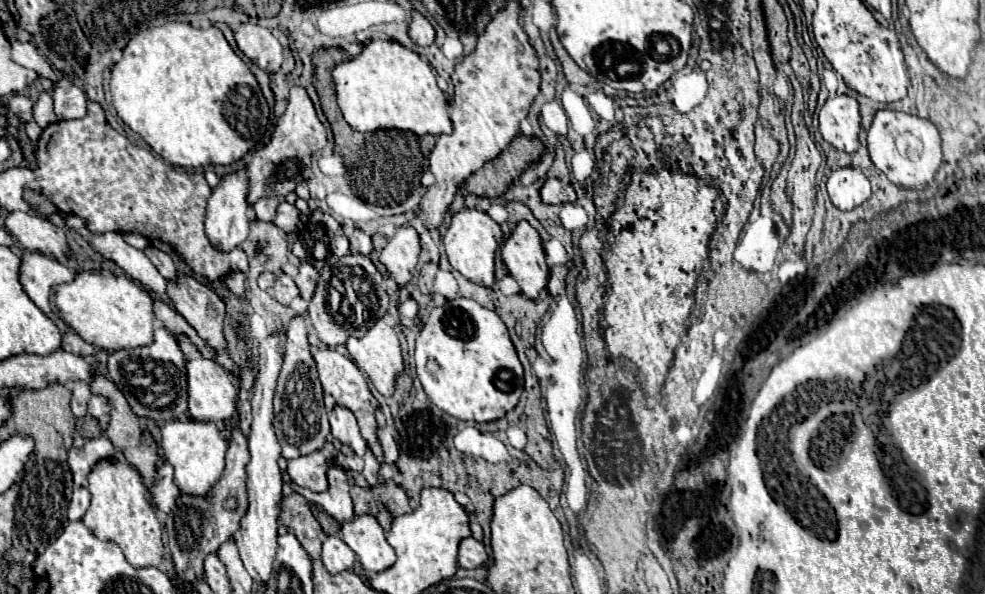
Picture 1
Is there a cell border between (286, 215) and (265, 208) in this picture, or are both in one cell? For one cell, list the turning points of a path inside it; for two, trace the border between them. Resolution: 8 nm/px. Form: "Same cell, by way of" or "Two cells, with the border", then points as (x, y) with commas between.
Two cells, with the border (274, 222), (274, 219), (277, 215), (277, 210), (279, 210), (279, 206), (282, 199)

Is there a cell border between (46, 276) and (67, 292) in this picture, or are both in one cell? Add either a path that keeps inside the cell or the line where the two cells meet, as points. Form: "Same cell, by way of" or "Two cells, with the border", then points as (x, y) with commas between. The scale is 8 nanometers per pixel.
Two cells, with the border (73, 332), (72, 327), (53, 310), (51, 300), (53, 288), (60, 286), (62, 283), (72, 283), (76, 278), (77, 271)

